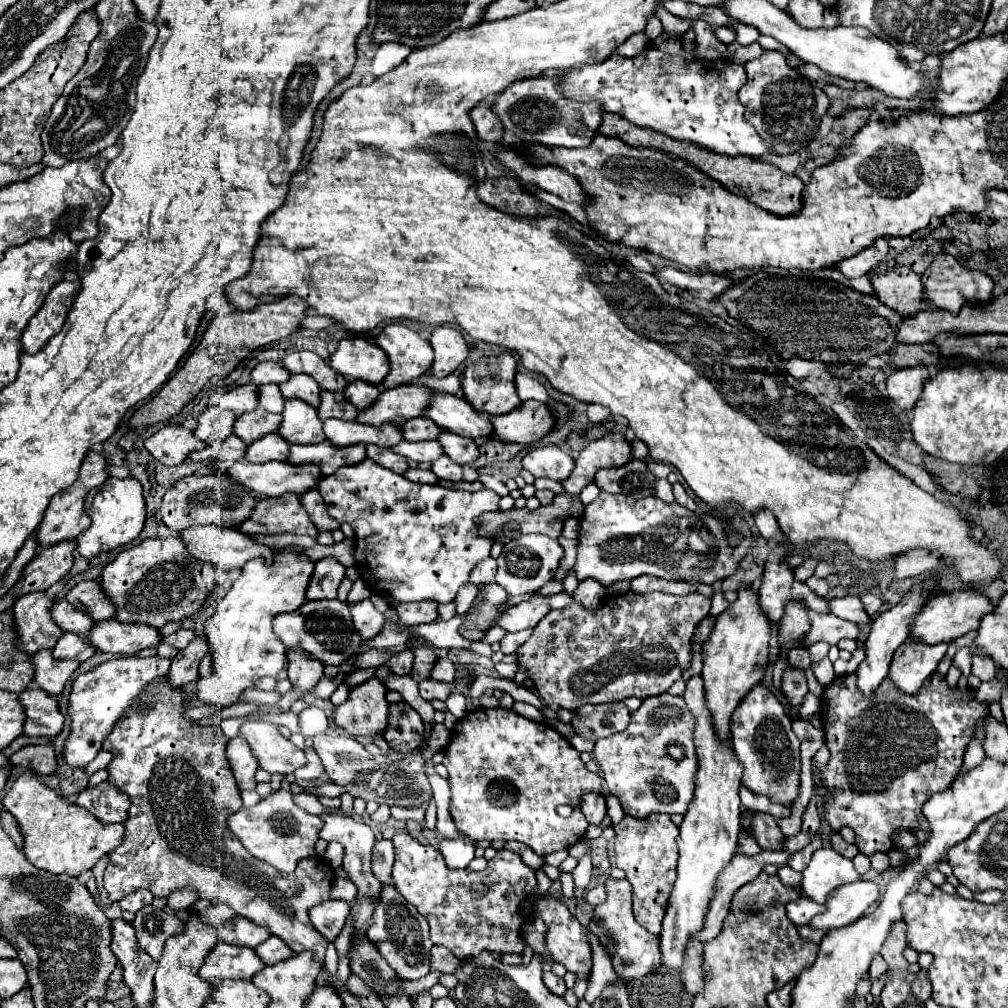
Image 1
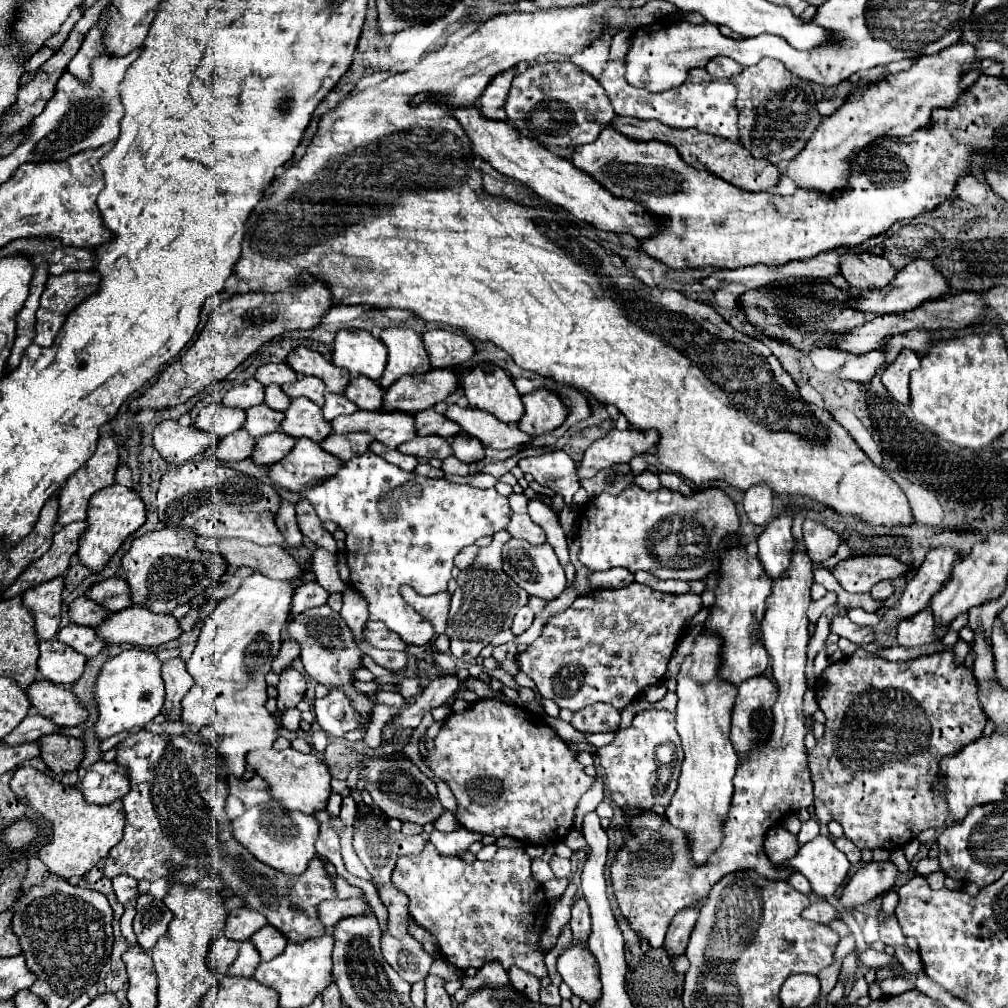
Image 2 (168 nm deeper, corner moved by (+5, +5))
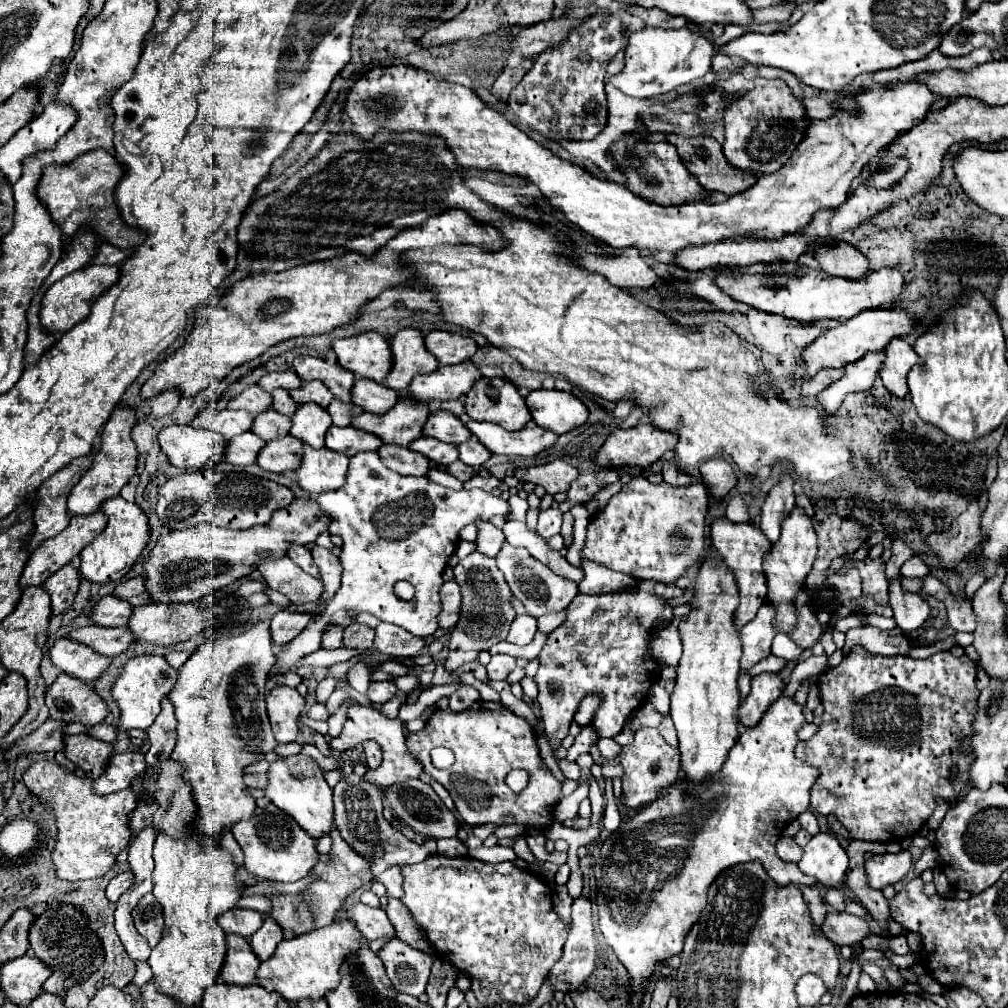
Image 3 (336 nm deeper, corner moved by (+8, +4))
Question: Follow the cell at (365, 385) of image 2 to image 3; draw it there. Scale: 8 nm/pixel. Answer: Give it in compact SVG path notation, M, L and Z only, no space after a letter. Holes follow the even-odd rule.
M358 379L352 387L352 403L368 413L384 415L398 401L398 391L374 383L370 379Z

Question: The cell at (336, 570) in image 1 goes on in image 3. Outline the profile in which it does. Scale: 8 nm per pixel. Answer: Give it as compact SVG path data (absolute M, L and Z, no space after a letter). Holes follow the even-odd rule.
M284 609L284 611L276 613L272 617L272 625L270 625L274 645L290 643L296 635L300 635L304 631L304 627L310 623L310 619L312 619L312 613L308 613L308 611L292 613L292 611Z

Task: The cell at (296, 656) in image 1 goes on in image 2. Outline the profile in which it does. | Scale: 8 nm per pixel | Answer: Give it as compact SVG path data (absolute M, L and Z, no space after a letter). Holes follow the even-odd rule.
M287 668L281 672L281 680L277 684L277 714L295 708L305 694L305 676L295 670L295 668Z

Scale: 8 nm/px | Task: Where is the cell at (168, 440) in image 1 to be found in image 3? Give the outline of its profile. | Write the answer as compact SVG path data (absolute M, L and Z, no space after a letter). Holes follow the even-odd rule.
M168 425L158 433L158 441L162 451L166 453L168 461L176 467L184 467L188 471L194 469L202 469L208 463L220 463L222 461L222 453L224 447L228 443L228 439L224 439L222 435L208 431L208 429L194 429L190 425Z

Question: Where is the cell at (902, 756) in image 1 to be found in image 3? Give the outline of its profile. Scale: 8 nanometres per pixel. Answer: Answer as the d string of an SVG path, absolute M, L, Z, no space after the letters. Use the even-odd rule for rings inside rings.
M854 647L844 661L838 667L830 667L818 677L818 689L820 689L820 701L824 705L824 715L822 715L822 725L818 733L810 741L800 741L796 745L796 757L812 767L818 769L818 779L814 781L810 789L810 805L814 813L820 815L834 815L850 833L852 839L858 841L878 841L878 843L902 843L906 839L916 837L922 827L926 825L928 817L934 813L940 801L948 801L950 805L956 803L956 799L966 791L966 767L968 759L966 755L958 755L958 743L970 735L970 727L976 719L978 713L978 689L976 689L976 671L978 663L974 663L970 657L954 657L950 651L940 651L928 659L910 659L904 655L894 655L894 657L884 657L884 655L874 655L864 651L862 647ZM952 767L958 769L956 779L950 779Z

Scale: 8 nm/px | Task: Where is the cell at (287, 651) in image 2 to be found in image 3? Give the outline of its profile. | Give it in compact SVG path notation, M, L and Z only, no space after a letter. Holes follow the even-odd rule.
M314 545L314 547L312 547L312 557L314 557L316 565L320 567L322 583L324 583L324 593L322 593L320 603L318 603L320 609L314 611L314 615L318 617L318 615L322 613L322 603L330 601L330 599L336 595L338 587L340 587L340 571L342 571L342 565L340 565L338 557L330 553L330 549L324 549L324 547L320 547L320 545Z

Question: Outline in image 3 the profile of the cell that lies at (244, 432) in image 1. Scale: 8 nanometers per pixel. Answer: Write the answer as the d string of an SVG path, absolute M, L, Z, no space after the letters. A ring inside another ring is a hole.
M266 409L256 415L250 431L262 437L264 441L272 441L272 439L288 435L288 429L290 429L290 417L276 413L274 409Z

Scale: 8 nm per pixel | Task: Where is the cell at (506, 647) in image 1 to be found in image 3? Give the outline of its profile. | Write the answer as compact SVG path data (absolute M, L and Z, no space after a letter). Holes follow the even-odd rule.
M492 655L490 663L486 665L488 677L496 679L496 681L506 679L506 675L514 671L514 667L516 667L516 659L510 655Z

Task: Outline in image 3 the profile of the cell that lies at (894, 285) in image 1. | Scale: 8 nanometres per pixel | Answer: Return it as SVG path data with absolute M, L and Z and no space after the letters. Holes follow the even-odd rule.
M840 241L834 245L820 245L814 251L822 271L844 279L862 279L870 273L870 261L852 245Z

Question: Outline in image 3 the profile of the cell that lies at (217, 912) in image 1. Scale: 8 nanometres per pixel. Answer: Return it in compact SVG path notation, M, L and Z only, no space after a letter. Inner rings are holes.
M244 895L238 903L236 903L238 909L254 909L254 911L260 911L260 913L266 913L270 911L270 901L264 897L264 895Z

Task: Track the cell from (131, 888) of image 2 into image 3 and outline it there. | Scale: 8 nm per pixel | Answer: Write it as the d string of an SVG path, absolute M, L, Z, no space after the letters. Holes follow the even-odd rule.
M126 871L126 873L120 873L120 875L116 875L110 883L108 883L108 889L106 889L106 897L112 901L112 903L116 903L118 901L118 897L130 887L130 883L132 883L132 879L134 879L134 875L132 875L132 871Z

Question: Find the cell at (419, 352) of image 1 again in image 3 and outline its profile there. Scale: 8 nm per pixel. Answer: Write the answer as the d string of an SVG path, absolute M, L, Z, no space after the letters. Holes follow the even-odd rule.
M402 329L398 331L392 339L390 339L390 349L392 349L392 369L384 379L384 385L396 391L406 391L406 387L410 385L412 377L418 373L430 373L438 367L438 361L434 359L434 355L430 355L430 351L426 351L424 347L424 337L418 329Z

